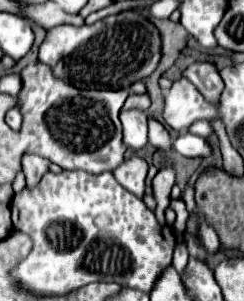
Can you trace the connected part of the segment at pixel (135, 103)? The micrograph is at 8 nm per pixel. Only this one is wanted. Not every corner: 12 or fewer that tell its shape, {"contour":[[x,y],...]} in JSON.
{"contour":[[128,95],[122,111],[140,109],[146,111],[150,107],[150,97]]}

